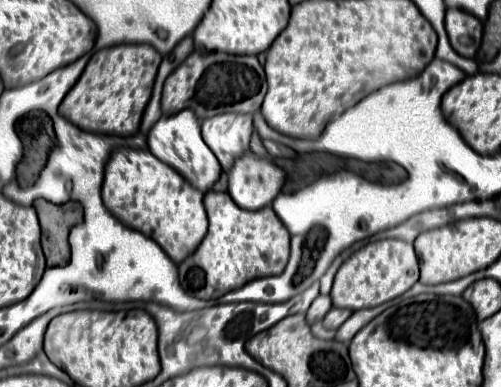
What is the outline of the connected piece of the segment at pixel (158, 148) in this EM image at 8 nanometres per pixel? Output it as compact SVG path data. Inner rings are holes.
M182 109L170 117L160 117L150 133L148 133L148 149L154 153L160 161L170 163L176 171L184 175L188 183L192 183L196 189L200 187L204 193L218 181L222 167L216 159L216 155L210 151L210 147L204 143L200 135L200 121L190 109Z

